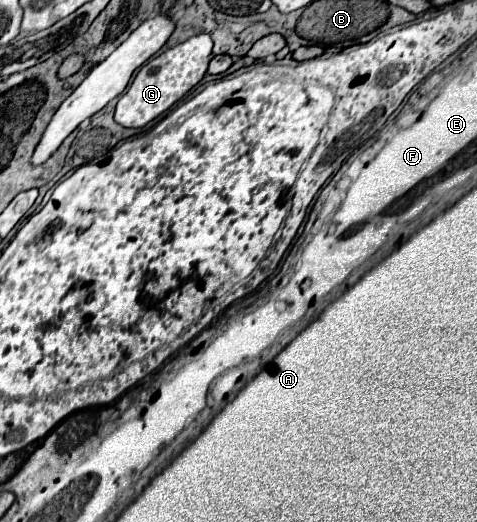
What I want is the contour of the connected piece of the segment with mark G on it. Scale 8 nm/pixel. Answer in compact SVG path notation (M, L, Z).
M207 33L195 35L187 39L185 43L179 43L165 53L149 59L139 73L135 75L133 83L121 93L115 109L115 121L123 127L141 129L159 115L163 115L167 109L171 109L177 101L181 101L205 75L207 65L211 61L211 47L213 41Z

